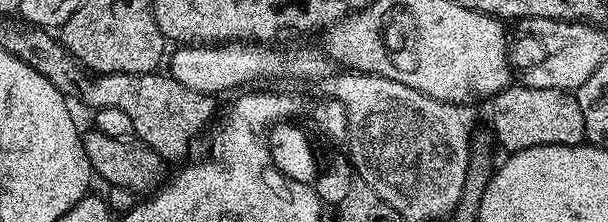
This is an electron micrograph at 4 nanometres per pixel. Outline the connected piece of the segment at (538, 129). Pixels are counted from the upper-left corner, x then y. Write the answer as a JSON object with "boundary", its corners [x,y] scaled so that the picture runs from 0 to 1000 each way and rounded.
{"boundary":[[[840,378],[813,428],[804,477],[811,608],[832,685],[901,653],[956,658],[964,640],[961,505],[954,505],[949,437],[936,405]]]}

